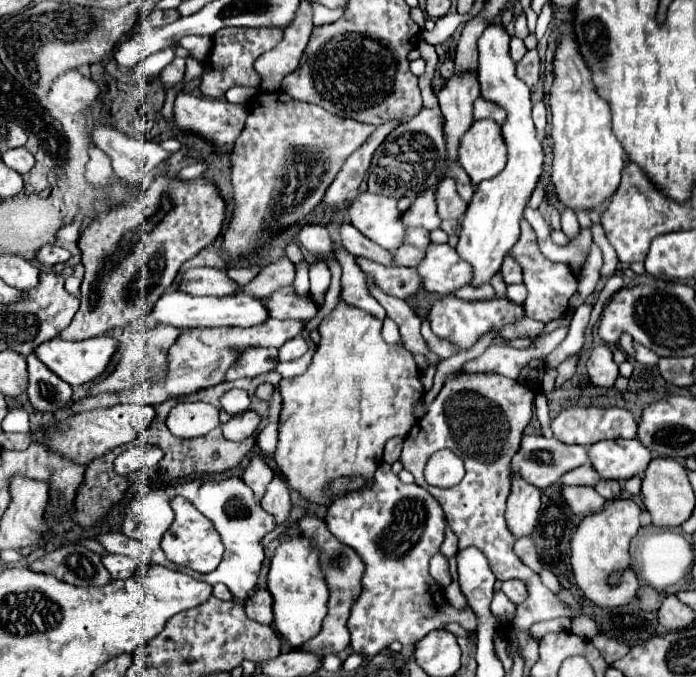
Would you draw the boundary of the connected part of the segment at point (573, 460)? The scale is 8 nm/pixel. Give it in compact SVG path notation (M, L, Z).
M524 436L522 446L512 458L512 472L520 472L524 480L538 488L548 488L550 484L558 482L566 472L582 466L588 462L588 448L582 446L568 446L558 442L556 438L544 438L544 436Z

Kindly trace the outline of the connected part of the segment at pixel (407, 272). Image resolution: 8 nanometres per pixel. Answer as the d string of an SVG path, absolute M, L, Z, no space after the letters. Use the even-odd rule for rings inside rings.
M358 258L358 264L362 272L370 274L386 294L406 298L422 286L422 280L418 280L420 276L416 268L382 266L382 264L374 264L374 260L360 260L360 258Z

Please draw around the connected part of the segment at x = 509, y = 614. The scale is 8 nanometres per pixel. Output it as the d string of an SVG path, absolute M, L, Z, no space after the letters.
M494 590L494 598L490 604L490 610L494 612L494 616L506 616L506 618L514 618L516 612L516 604L512 604L504 592Z

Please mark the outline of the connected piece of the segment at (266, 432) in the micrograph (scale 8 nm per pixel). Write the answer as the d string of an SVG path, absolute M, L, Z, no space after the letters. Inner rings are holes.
M268 424L258 434L258 448L268 460L274 460L274 448L278 444L278 424Z

